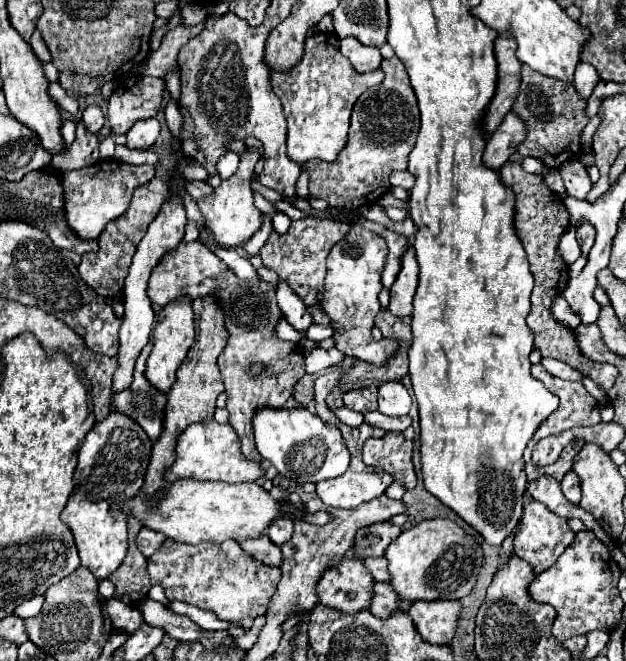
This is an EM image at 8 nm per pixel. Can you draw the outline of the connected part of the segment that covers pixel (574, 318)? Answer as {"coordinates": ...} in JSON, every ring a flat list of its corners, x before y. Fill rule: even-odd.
{"coordinates":[[562,295,556,297,556,301,552,303,552,317,556,317,556,321,560,321,568,329,576,329,580,325,580,317,576,313,572,313,572,309,568,307,568,303]]}

